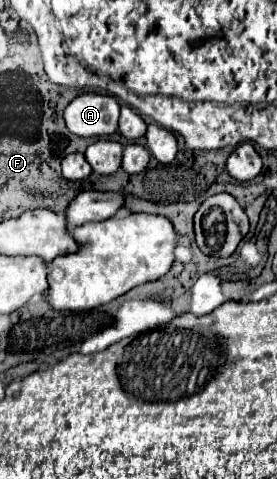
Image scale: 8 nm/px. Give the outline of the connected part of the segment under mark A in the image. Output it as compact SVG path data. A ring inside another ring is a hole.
M84 93L64 109L64 119L66 127L78 137L102 137L118 129L118 111L116 97Z

